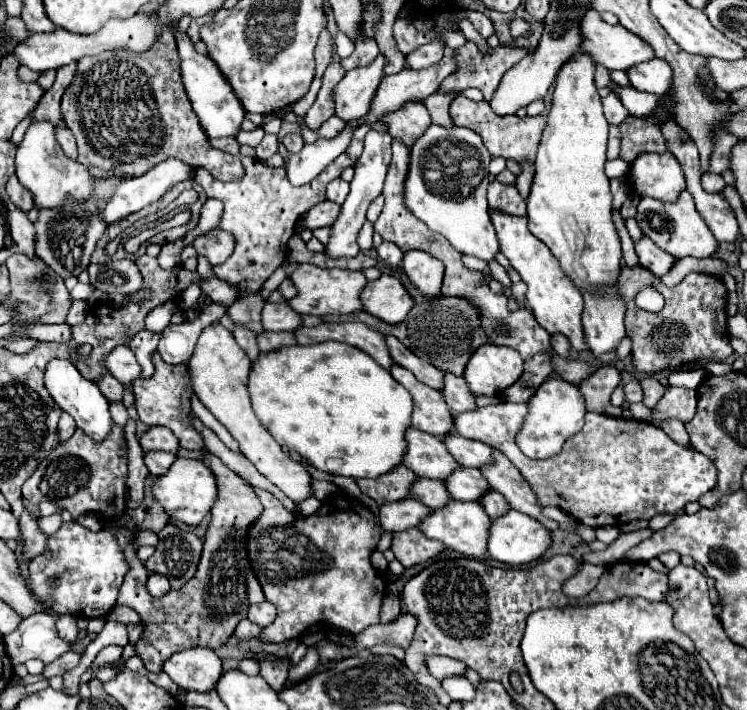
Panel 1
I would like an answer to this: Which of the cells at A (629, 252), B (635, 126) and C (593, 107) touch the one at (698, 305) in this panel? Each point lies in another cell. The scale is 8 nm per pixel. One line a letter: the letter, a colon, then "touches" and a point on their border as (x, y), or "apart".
A: touches (632, 266)
B: apart
C: touches (617, 281)

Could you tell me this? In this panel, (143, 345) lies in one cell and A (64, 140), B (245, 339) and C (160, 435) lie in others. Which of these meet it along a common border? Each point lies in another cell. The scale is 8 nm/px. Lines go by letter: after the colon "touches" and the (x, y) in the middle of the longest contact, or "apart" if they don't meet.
A: apart
B: apart
C: apart

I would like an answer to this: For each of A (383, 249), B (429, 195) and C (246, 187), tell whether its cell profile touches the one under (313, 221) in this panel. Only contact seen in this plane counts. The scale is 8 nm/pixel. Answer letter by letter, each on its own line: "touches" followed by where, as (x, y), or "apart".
A: apart
B: apart
C: touches (310, 209)

